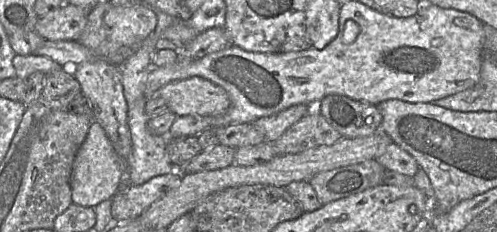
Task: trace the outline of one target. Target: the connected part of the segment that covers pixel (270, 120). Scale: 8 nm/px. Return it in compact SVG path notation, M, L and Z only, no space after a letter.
M307 104L293 105L277 114L261 117L254 121L255 127L263 133L265 142L273 143L293 124L312 110Z

